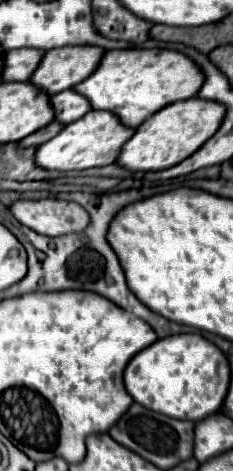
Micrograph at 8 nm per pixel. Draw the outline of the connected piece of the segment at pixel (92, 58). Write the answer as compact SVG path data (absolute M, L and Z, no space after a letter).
M62 46L46 52L40 66L32 74L30 82L54 96L62 90L74 88L86 80L100 64L104 48L94 46Z

